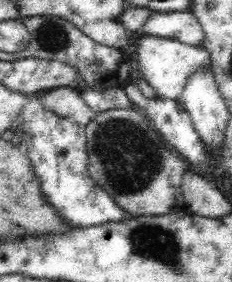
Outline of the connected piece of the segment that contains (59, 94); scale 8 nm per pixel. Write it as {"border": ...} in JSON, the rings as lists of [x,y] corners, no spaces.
{"border":[[[73,87],[48,89],[43,96],[43,107],[81,127],[91,120],[91,108],[85,103],[82,90]]]}

